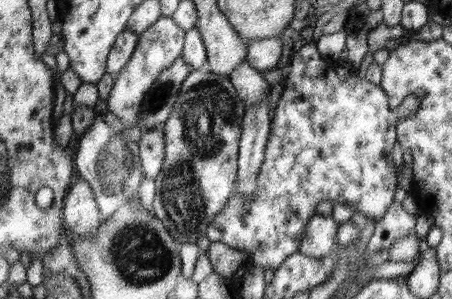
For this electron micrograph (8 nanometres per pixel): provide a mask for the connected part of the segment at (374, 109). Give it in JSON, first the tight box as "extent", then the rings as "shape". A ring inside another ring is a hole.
{"extent":[206,40,398,271],"shape":[[[309,40],[294,56],[293,71],[283,82],[284,90],[270,121],[264,159],[256,177],[258,190],[252,197],[246,197],[236,188],[222,213],[206,230],[210,241],[225,243],[232,249],[248,253],[252,266],[264,267],[265,270],[271,267],[275,271],[287,258],[301,251],[302,238],[310,219],[316,214],[319,201],[346,203],[355,213],[362,211],[369,221],[376,221],[387,213],[397,189],[397,169],[391,161],[391,149],[395,145],[398,117],[388,105],[388,95],[383,88],[368,80],[359,80],[357,67],[353,65],[353,76],[341,80],[335,69],[348,62],[321,57],[316,40]]]}

